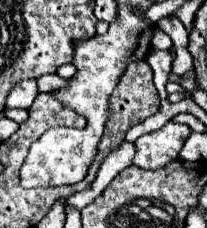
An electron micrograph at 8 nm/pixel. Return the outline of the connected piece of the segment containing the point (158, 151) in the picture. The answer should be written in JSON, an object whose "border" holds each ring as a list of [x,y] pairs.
{"border":[[[174,122],[164,124],[156,132],[140,136],[134,142],[136,154],[132,164],[142,170],[166,168],[170,162],[178,160],[178,152],[182,150],[188,136],[190,136],[190,128]]]}

